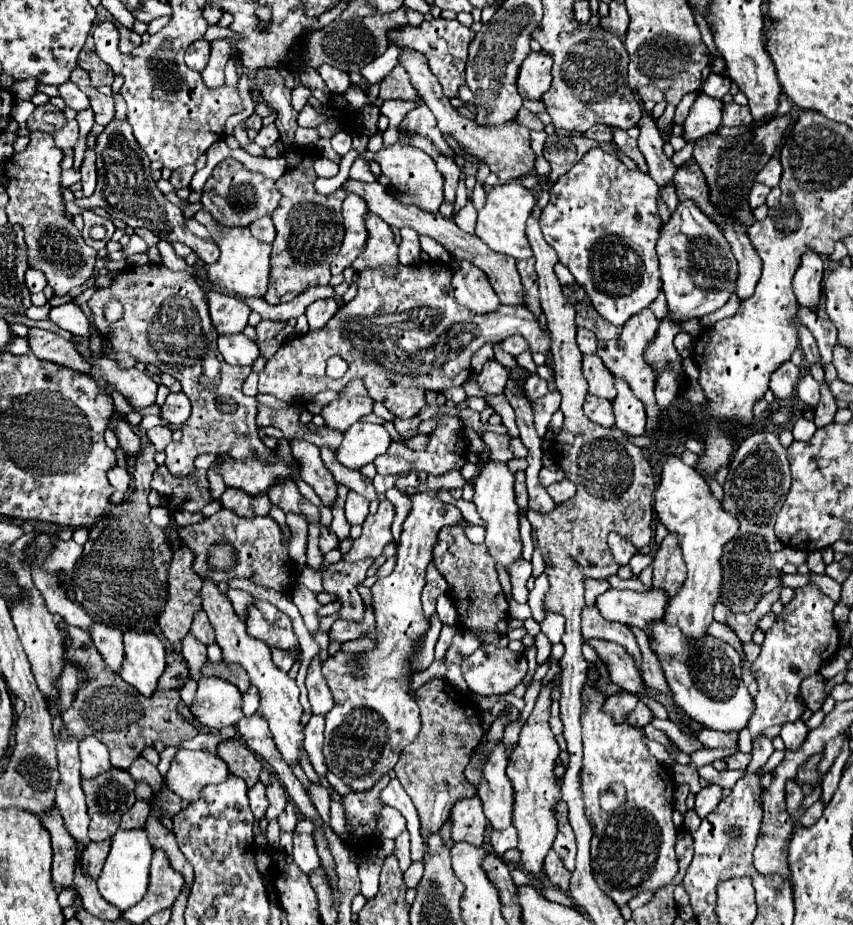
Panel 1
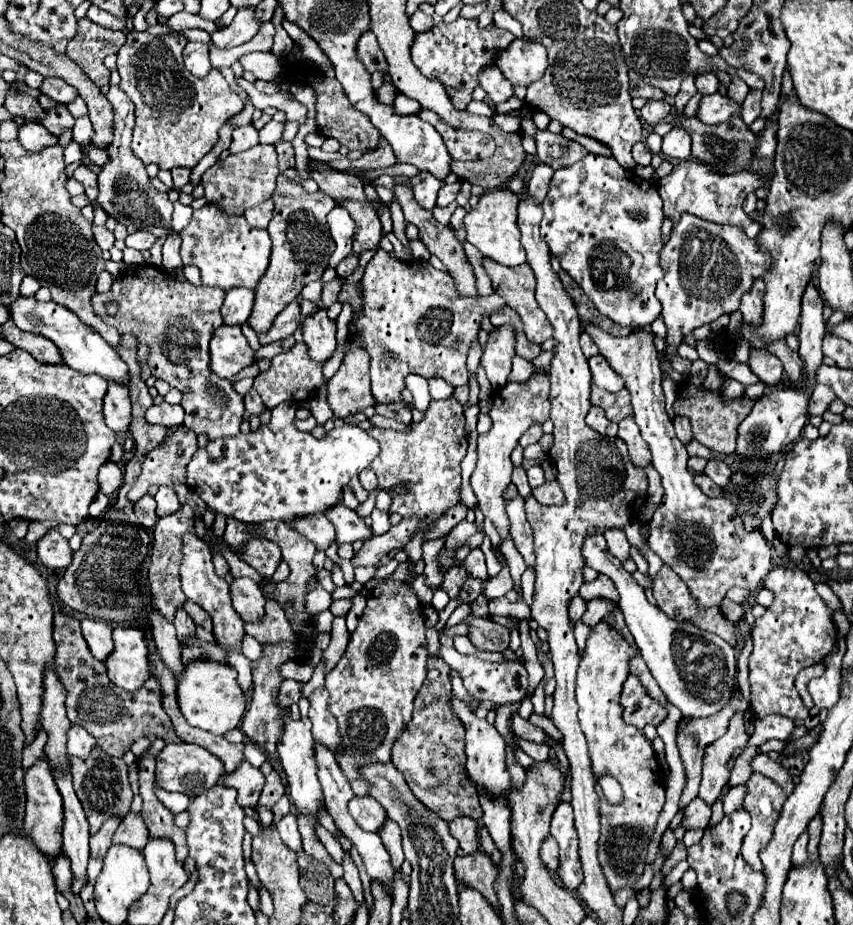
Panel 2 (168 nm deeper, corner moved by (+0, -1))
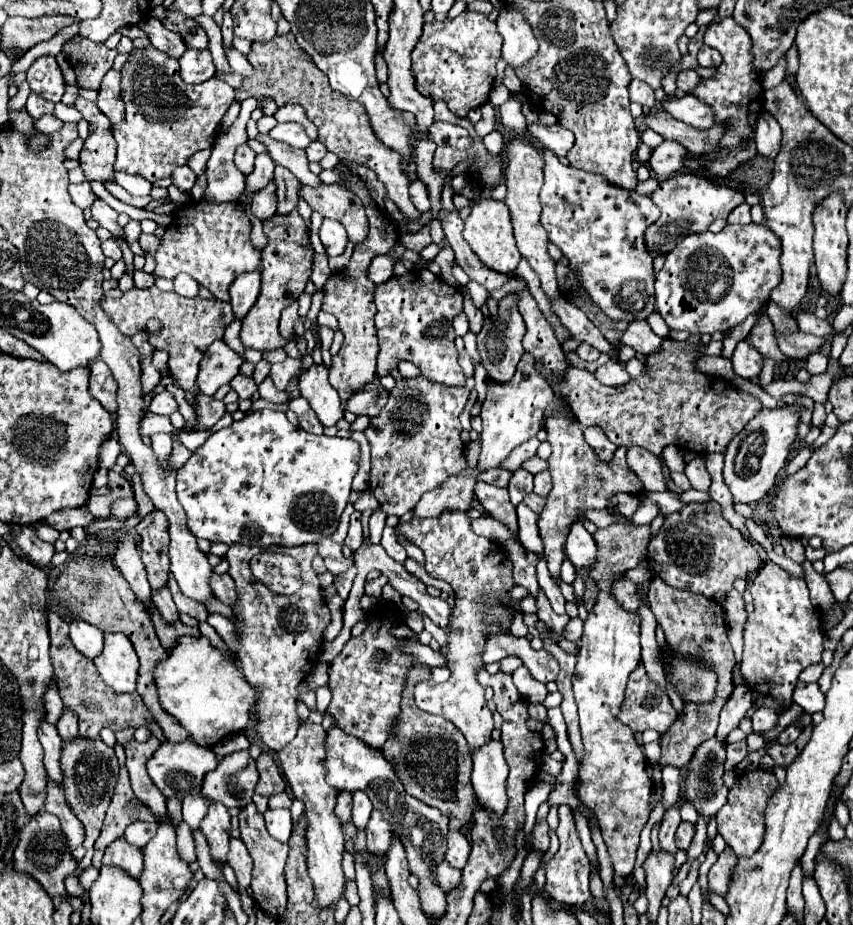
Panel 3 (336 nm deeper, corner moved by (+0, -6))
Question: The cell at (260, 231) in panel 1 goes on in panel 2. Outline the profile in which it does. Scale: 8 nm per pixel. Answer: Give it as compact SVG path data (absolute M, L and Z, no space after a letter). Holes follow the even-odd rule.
M268 199L268 201L248 209L244 213L244 217L246 217L248 225L252 225L256 229L268 229L268 223L272 219L272 209L274 209L274 203L272 203L272 199Z

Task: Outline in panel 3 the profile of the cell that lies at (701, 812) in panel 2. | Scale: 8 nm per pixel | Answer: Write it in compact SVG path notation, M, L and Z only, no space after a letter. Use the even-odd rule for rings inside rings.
M682 822L682 824L678 826L678 830L676 830L676 846L678 846L678 850L686 850L686 848L690 846L692 838L694 838L694 828L692 828L692 824Z

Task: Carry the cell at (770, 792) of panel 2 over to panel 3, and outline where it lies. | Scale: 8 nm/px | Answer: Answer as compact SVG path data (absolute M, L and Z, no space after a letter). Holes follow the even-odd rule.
M762 768L740 774L736 784L730 788L728 804L720 808L720 812L716 814L716 822L718 822L718 834L736 854L752 856L760 848L760 842L764 838L764 806L766 806L764 802L776 788L778 788L776 776L770 774L770 770Z

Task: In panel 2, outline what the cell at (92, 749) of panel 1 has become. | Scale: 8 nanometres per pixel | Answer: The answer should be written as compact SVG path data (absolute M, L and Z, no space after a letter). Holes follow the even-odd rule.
M72 725L72 729L68 731L68 753L72 757L84 759L92 753L94 747L96 747L96 739L88 735L88 731L82 729L80 725Z

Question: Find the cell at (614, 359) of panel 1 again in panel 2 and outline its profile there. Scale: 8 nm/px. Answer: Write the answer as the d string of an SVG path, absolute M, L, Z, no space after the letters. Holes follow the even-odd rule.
M588 325L586 333L598 345L608 365L624 379L626 389L632 397L634 417L640 427L644 441L650 445L652 463L662 477L664 497L654 517L650 519L648 545L660 559L670 565L680 579L688 585L696 605L720 607L728 589L738 585L748 591L758 591L764 577L772 569L772 547L766 543L760 531L746 533L742 517L736 505L728 499L712 499L694 483L686 461L688 453L684 443L674 433L674 423L664 409L662 373L658 361L658 349L654 345L654 333L648 329L632 331L626 337L606 337L604 331ZM606 339L610 343L606 343Z

